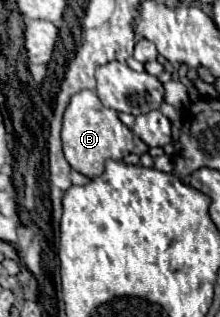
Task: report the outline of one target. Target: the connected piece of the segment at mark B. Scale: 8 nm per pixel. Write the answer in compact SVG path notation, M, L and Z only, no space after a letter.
M81 90L71 98L63 116L61 140L63 140L65 158L71 164L71 168L75 168L87 178L101 176L105 170L105 160L109 158L123 160L133 150L131 130L123 122L119 124L117 112L111 108L105 108L93 90Z

